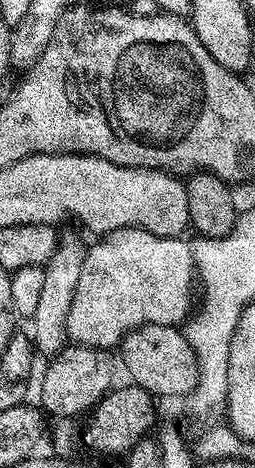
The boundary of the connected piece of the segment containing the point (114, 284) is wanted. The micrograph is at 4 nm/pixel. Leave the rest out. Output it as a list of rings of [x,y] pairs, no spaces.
[[[127,227],[126,229],[118,229],[117,231],[109,231],[107,235],[97,238],[95,240],[96,244],[89,246],[84,253],[84,260],[82,261],[82,274],[78,276],[78,285],[74,289],[74,299],[70,301],[70,309],[68,316],[66,317],[66,329],[68,330],[68,339],[71,340],[73,344],[79,345],[81,347],[99,347],[101,349],[112,349],[115,348],[118,344],[122,342],[124,336],[128,334],[129,331],[134,330],[135,327],[141,327],[142,325],[146,325],[149,323],[150,325],[170,325],[171,327],[175,327],[177,325],[183,324],[185,319],[189,316],[190,307],[188,311],[188,305],[193,304],[194,295],[192,299],[192,287],[194,291],[194,268],[192,266],[192,249],[191,246],[187,242],[183,243],[185,240],[183,238],[177,237],[174,239],[167,239],[166,237],[158,237],[154,233],[146,233],[146,229],[138,229],[137,227]]]

